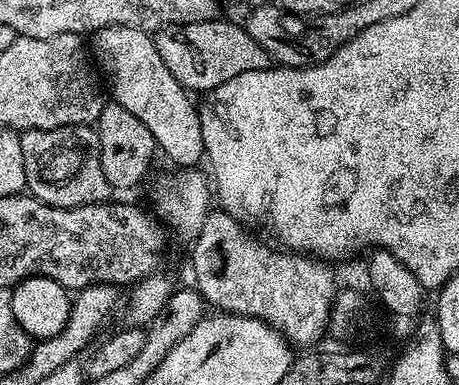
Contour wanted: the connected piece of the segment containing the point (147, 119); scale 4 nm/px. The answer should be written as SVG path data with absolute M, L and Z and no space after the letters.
M111 25L105 29L97 29L90 37L90 53L106 82L106 89L111 100L115 104L126 107L126 111L130 111L130 115L135 115L136 118L142 119L142 123L146 123L150 135L154 135L157 150L161 154L165 153L173 161L173 166L199 166L201 164L199 161L202 161L205 156L199 108L194 101L192 105L191 99L188 98L191 97L189 90L180 85L178 79L174 79L174 75L170 75L170 67L166 67L166 63L162 63L162 55L158 55L158 47L153 34L125 25Z

